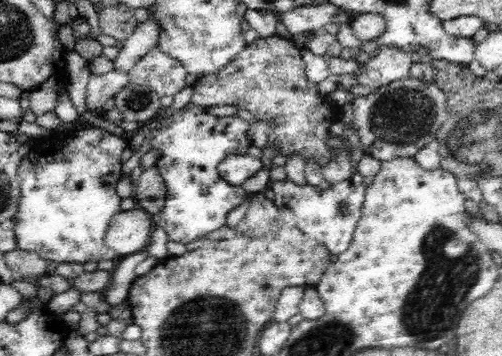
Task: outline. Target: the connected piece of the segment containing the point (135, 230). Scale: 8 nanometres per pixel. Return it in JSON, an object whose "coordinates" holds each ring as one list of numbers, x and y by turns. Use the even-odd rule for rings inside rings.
{"coordinates":[[141,207,121,211,111,219,104,242,117,256,126,257,149,245,154,225,153,214]]}

